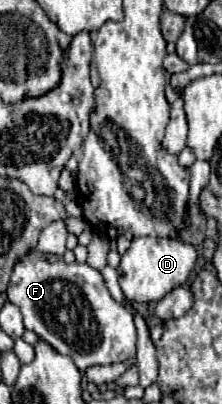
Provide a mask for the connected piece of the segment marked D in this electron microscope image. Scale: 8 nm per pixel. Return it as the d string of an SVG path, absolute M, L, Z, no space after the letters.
M135 238L129 246L129 250L121 256L121 264L117 268L119 272L119 286L131 302L157 302L173 288L185 284L195 268L197 262L197 250L179 240L179 238Z

